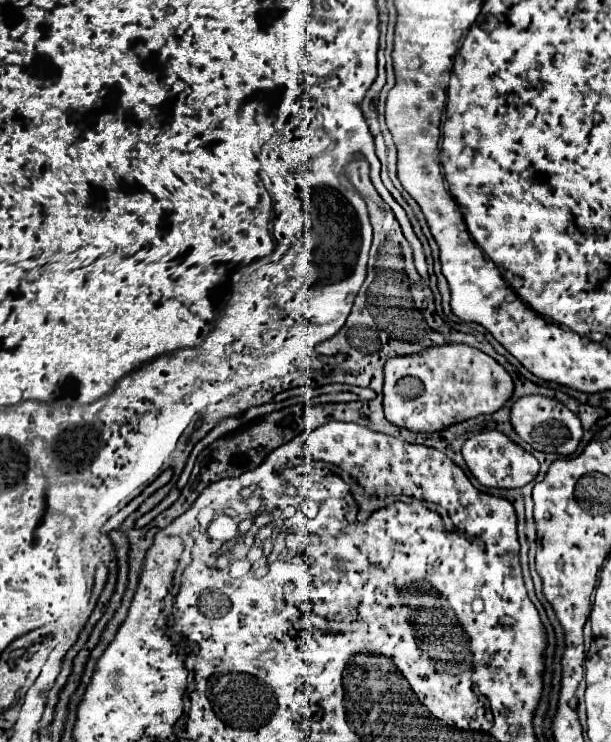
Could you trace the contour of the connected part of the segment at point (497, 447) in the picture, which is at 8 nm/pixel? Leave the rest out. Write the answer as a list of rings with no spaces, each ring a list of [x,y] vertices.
[[[488,430],[488,432],[470,436],[462,444],[462,456],[470,472],[476,476],[476,480],[488,488],[522,488],[536,478],[538,468],[540,468],[538,460],[530,452],[514,444],[508,436],[504,436],[498,430]]]

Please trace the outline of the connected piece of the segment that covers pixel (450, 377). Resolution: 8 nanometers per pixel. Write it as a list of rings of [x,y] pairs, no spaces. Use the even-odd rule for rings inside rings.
[[[446,344],[428,352],[392,358],[384,366],[384,414],[386,418],[408,430],[436,432],[454,422],[468,420],[478,414],[500,410],[514,392],[512,376],[488,354],[464,344]],[[410,376],[418,390],[398,388],[398,380]],[[416,376],[416,378],[412,378]]]

